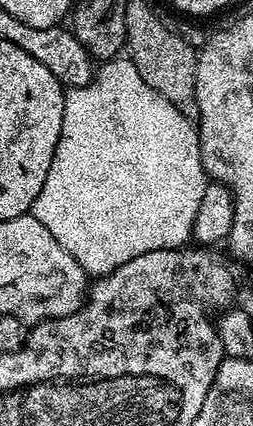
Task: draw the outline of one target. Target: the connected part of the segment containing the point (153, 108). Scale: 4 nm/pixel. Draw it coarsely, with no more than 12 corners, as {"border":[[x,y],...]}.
{"border":[[108,59],[33,214],[88,276],[191,239],[194,122]]}

